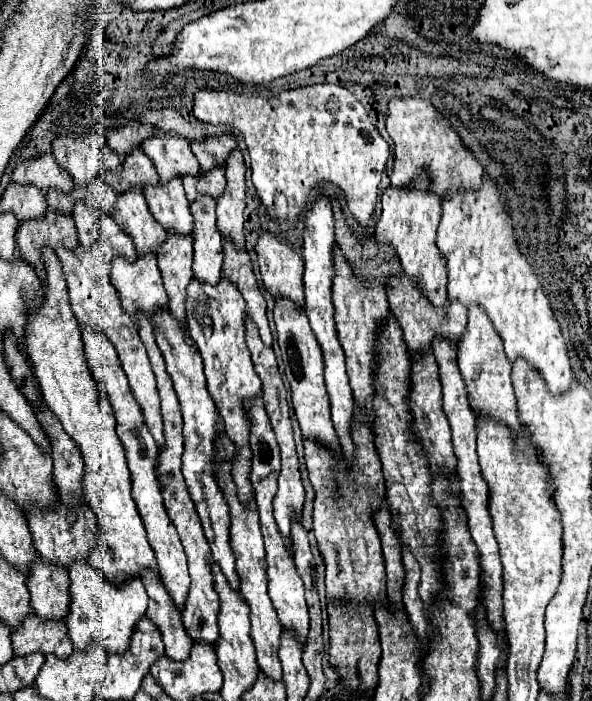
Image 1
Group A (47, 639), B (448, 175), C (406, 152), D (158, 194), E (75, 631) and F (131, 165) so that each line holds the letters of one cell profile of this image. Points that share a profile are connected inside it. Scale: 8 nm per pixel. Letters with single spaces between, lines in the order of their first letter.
A
B C
D
E
F

